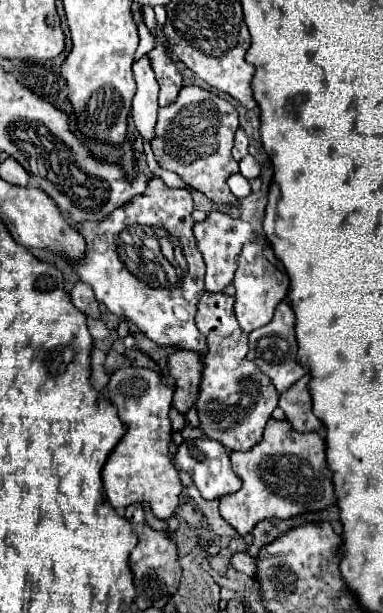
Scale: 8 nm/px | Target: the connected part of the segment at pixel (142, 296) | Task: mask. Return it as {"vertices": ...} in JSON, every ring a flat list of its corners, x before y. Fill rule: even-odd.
{"vertices":[[154,176,148,182,148,188,140,198,134,198,132,202,116,208,108,218,102,218,100,222,84,222,76,230,86,240,86,252,80,260,66,260,68,266,74,270,80,282,92,286,96,300,102,302,110,312,132,320,140,332,144,332,150,340,154,340,160,346,172,346,172,348,186,348,194,350,198,354,206,354,206,338,194,324,196,304,200,300,200,294,204,294,204,260,202,254,196,250,196,240,192,234,194,220,190,218,192,212,192,196,186,188,170,188,162,182,162,178],[144,226,160,226,168,230,170,238,176,238,180,244,180,256,176,264,170,264,156,244,156,238,148,238,144,234]]}

